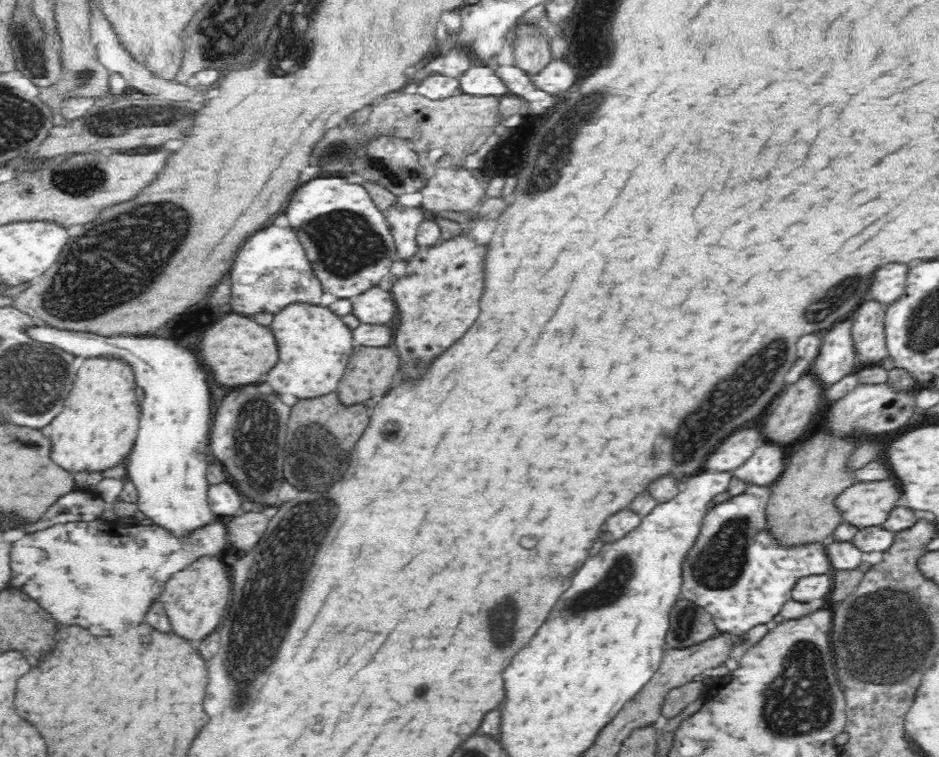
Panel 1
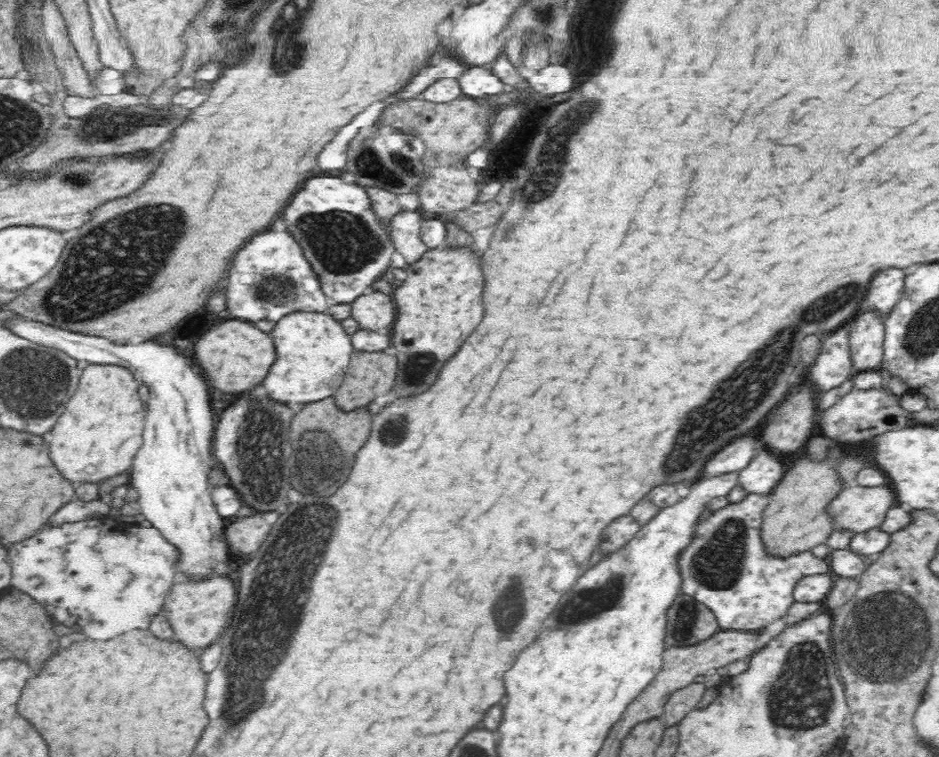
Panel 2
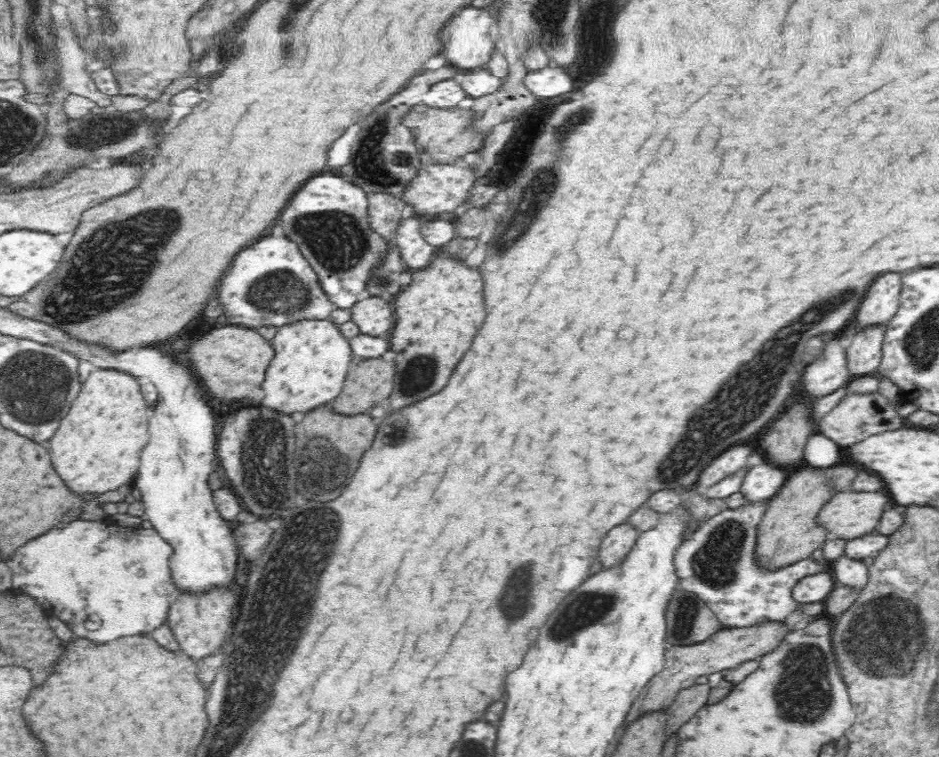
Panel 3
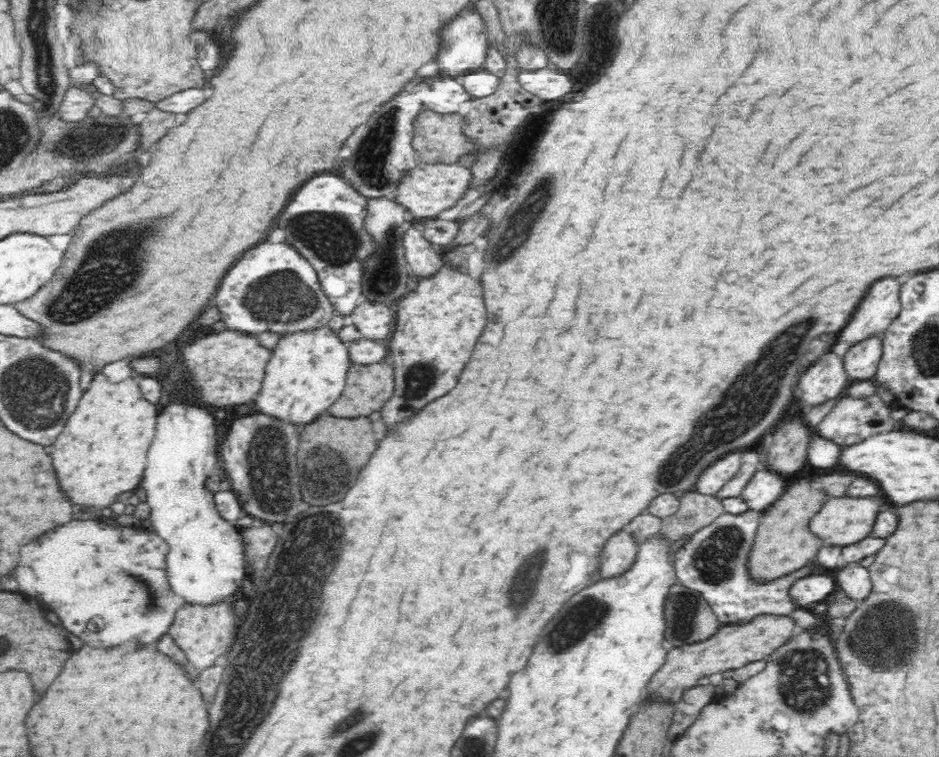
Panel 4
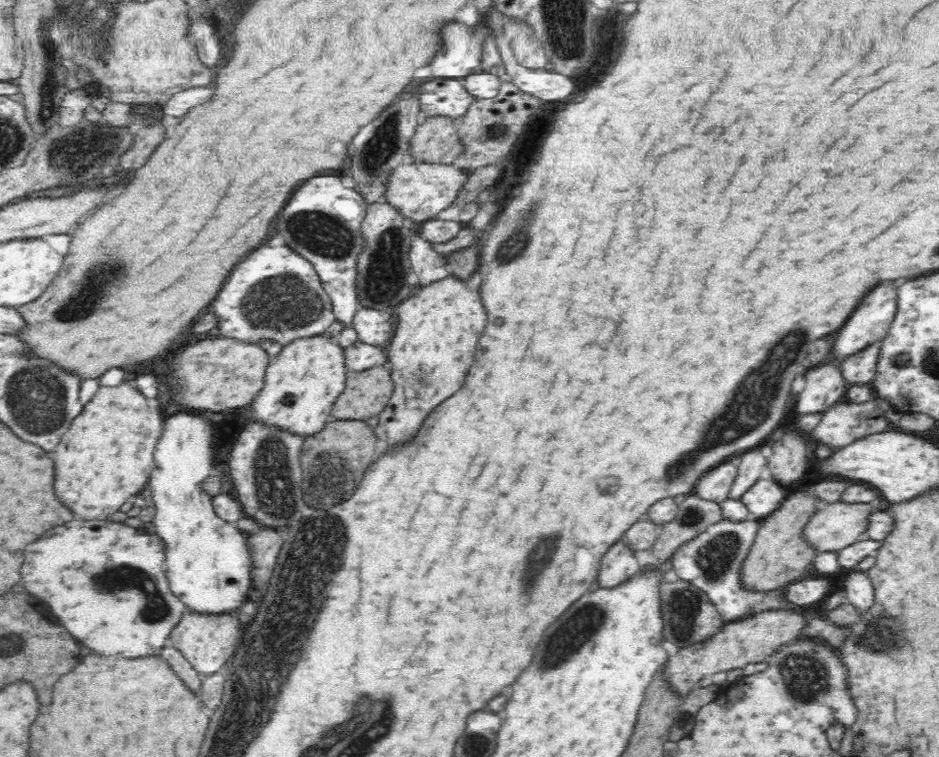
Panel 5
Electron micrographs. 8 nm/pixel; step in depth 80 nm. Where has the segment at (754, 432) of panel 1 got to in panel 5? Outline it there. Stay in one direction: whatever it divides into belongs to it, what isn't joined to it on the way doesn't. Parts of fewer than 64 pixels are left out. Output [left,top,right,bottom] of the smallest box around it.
[694,458,738,502]

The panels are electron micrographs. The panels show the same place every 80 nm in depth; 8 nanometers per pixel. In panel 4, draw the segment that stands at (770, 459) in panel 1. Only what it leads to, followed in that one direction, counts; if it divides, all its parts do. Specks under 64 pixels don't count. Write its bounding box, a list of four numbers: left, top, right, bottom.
[741,468,786,512]

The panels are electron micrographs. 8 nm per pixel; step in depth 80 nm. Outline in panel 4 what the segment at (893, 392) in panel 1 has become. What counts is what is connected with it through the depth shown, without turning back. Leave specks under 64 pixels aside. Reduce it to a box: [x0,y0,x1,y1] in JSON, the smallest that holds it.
[814,393,898,446]

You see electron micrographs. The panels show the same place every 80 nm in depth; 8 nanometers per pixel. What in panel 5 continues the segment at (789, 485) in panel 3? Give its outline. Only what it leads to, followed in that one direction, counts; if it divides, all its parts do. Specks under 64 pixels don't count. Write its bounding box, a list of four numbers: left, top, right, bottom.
[742,490,824,591]

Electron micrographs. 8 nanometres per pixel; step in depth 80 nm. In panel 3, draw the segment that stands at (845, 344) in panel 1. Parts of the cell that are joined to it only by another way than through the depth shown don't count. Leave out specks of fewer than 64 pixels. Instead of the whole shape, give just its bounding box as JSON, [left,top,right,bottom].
[804,338,852,396]

